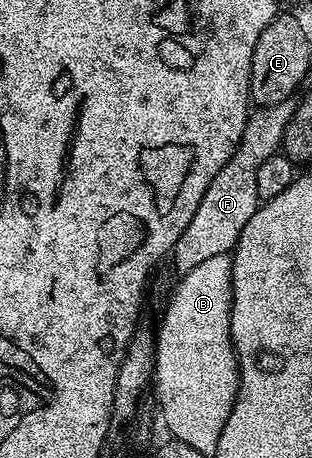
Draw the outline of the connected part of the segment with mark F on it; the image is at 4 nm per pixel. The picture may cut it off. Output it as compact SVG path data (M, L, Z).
M289 98L281 103L258 106L250 112L244 125L243 136L231 159L220 168L219 174L215 175L183 235L176 240L171 254L176 276L188 273L196 264L203 263L212 256L230 254L237 245L239 235L261 204L256 186L259 166L281 149L282 137L286 133L291 116L294 115L296 105L296 100Z

